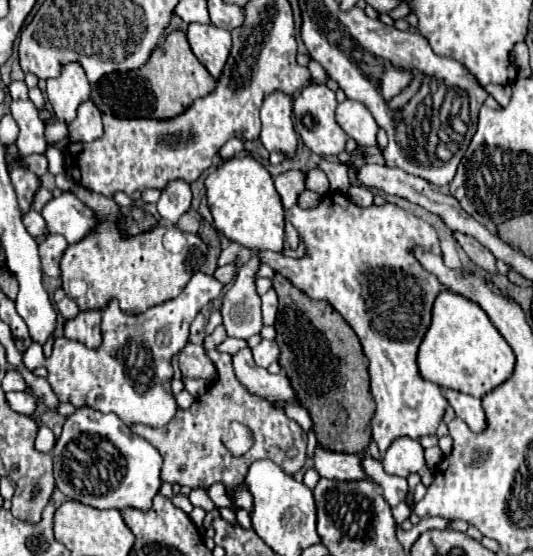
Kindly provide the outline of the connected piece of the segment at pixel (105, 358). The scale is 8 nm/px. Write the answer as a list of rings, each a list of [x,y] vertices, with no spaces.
[[[196,272],[180,296],[148,308],[144,314],[124,314],[116,302],[108,302],[102,310],[102,344],[98,348],[86,350],[84,344],[60,336],[54,340],[52,356],[46,358],[42,346],[33,342],[23,355],[24,365],[30,371],[40,366],[48,368],[46,380],[60,402],[114,412],[128,426],[164,426],[178,408],[170,392],[170,360],[186,346],[190,322],[198,310],[214,300],[220,290],[222,284],[214,276]]]

